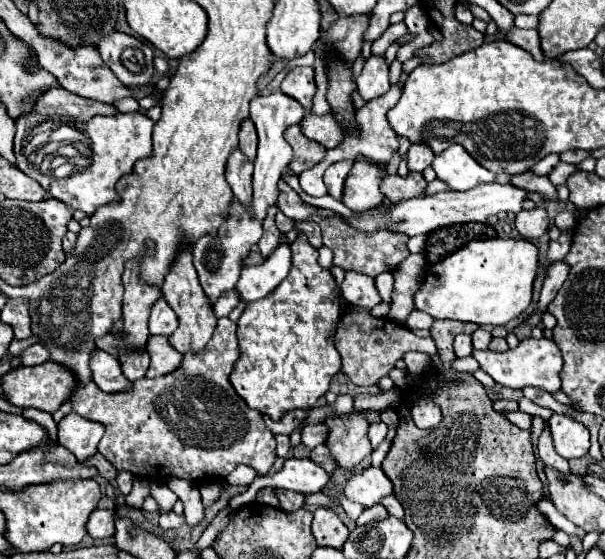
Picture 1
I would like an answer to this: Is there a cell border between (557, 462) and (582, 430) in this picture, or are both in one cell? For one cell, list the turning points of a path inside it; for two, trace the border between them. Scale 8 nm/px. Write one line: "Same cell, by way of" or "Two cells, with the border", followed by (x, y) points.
Two cells, with the border (546, 425), (550, 428), (556, 451), (562, 457), (564, 457), (564, 459), (568, 460)

